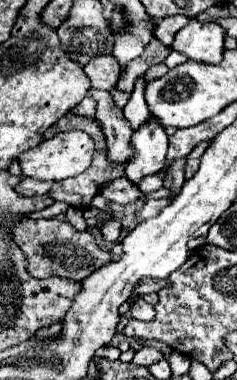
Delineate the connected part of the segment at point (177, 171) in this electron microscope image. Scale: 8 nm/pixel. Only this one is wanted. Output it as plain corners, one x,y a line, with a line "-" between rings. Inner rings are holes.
175,159
169,169
165,171
165,179
163,179
163,187
175,191
175,195
181,191
185,183
185,159

